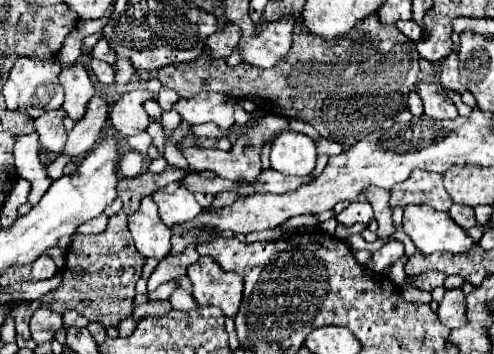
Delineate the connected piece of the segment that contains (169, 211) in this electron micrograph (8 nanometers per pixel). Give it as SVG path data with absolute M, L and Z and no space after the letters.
M180 185L176 193L154 193L152 195L154 203L158 205L158 215L160 219L172 227L178 223L186 223L194 217L198 217L198 213L202 213L200 203L194 199L194 195Z

